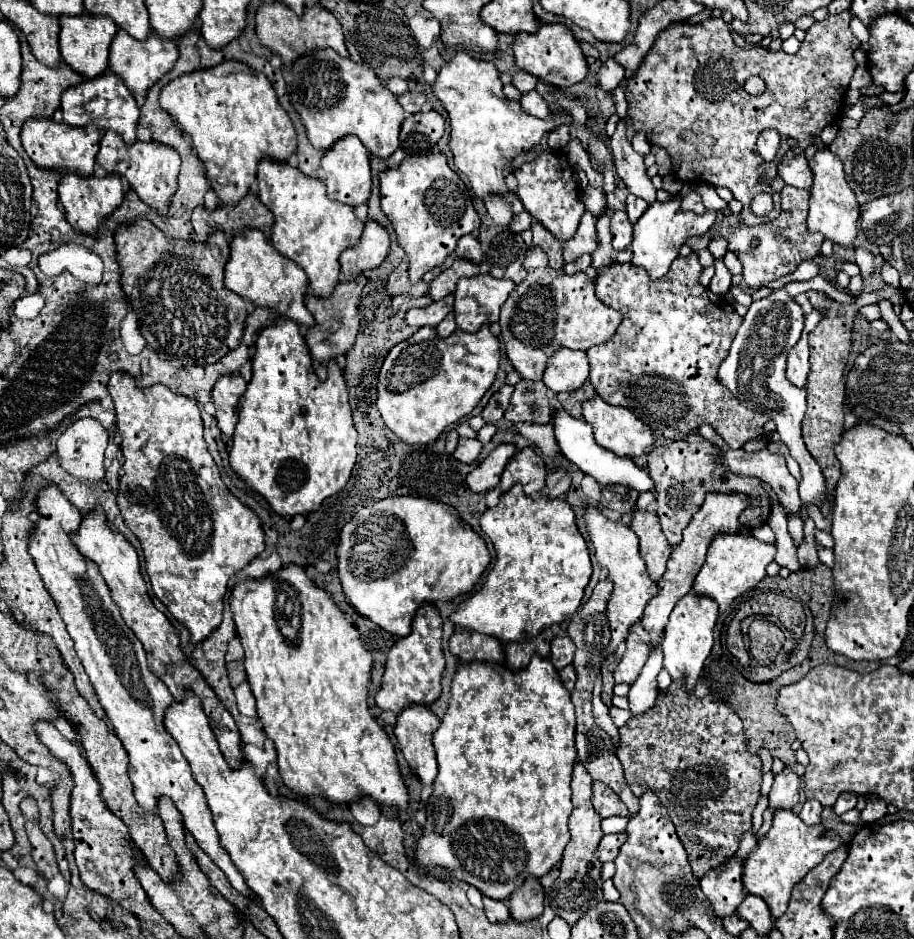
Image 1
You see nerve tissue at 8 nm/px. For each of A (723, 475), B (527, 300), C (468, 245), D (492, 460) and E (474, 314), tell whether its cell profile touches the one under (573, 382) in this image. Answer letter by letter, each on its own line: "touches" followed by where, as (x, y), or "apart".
A: apart
B: touches (553, 352)
C: apart
D: apart
E: apart

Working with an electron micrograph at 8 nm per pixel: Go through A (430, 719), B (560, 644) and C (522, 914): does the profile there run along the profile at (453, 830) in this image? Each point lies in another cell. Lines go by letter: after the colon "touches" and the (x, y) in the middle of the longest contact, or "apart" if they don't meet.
A: touches (435, 752)
B: touches (553, 665)
C: touches (521, 884)

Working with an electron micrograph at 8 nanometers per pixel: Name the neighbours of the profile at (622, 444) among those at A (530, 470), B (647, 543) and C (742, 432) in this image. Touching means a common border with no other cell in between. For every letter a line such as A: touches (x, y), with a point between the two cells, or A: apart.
A: apart
B: apart
C: touches (630, 411)

